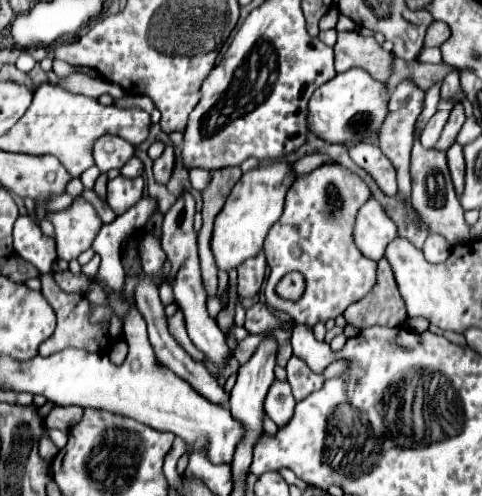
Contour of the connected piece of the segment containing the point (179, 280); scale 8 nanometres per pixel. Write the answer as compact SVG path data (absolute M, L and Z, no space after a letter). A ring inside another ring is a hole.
M182 191L182 195L176 199L176 203L164 213L162 249L170 261L168 283L172 285L176 303L180 305L180 311L186 317L186 329L188 329L192 343L200 351L206 353L208 361L212 361L216 365L224 365L228 359L228 347L224 347L224 333L216 327L216 321L206 311L206 287L204 287L202 273L200 273L198 233L194 231L194 213L196 213L196 203L188 191Z

